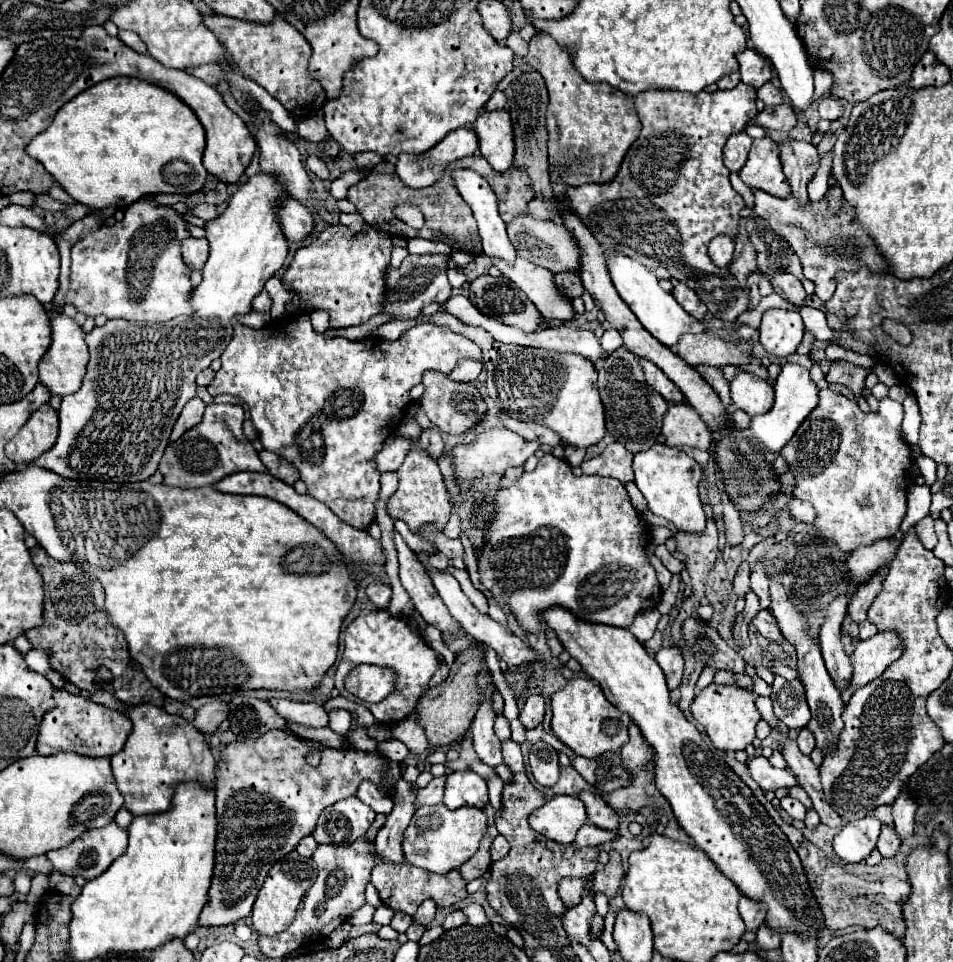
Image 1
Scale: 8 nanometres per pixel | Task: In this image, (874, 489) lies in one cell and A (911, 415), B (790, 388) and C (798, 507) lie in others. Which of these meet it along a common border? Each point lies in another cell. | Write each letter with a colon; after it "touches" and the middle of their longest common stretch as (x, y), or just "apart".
A: touches (903, 416)
B: touches (802, 421)
C: touches (812, 506)

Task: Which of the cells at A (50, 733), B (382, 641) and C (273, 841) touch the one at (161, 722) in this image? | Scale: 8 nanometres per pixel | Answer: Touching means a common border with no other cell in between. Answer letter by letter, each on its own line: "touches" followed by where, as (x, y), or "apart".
A: touches (127, 734)
B: apart
C: touches (216, 773)

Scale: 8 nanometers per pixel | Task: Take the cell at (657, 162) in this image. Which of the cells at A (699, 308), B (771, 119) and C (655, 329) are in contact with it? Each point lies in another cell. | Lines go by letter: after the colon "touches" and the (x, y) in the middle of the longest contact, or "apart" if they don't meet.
A: touches (698, 296)
B: touches (753, 118)
C: touches (632, 258)

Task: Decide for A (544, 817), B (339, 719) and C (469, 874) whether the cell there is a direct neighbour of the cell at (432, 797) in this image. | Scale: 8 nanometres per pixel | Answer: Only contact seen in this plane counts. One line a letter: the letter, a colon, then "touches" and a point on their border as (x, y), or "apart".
A: apart
B: apart
C: apart

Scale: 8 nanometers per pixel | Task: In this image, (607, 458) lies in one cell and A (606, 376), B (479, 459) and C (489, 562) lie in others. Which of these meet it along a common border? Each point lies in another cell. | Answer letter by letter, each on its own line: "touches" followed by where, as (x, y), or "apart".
A: touches (624, 445)
B: apart
C: touches (606, 476)

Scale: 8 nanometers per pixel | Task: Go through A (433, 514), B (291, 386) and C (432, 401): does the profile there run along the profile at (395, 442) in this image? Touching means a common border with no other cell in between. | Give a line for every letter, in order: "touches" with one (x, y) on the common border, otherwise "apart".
A: touches (408, 451)
B: touches (380, 451)
C: apart

